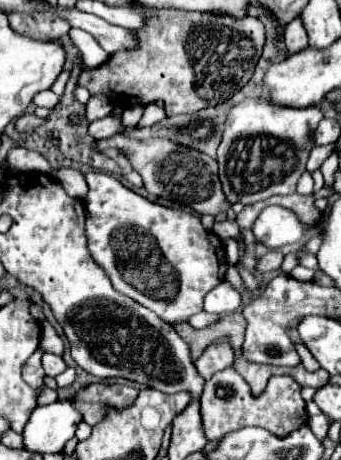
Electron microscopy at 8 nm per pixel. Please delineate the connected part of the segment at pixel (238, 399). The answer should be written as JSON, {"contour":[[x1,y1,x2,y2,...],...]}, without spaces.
{"contour":[[227,367,215,373,209,381,205,381,205,389,201,393,201,417,207,439,221,439,227,431,241,427,263,427,271,433,285,437,287,433,301,429,307,425,305,401,301,397,301,385,291,377,271,377,265,391,261,395,253,395,247,381,233,369]]}

